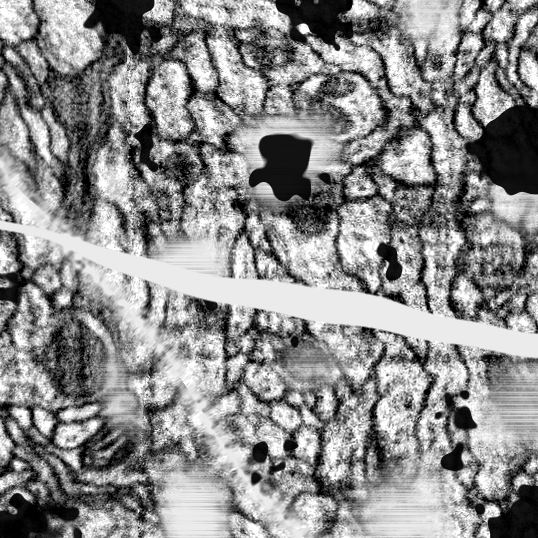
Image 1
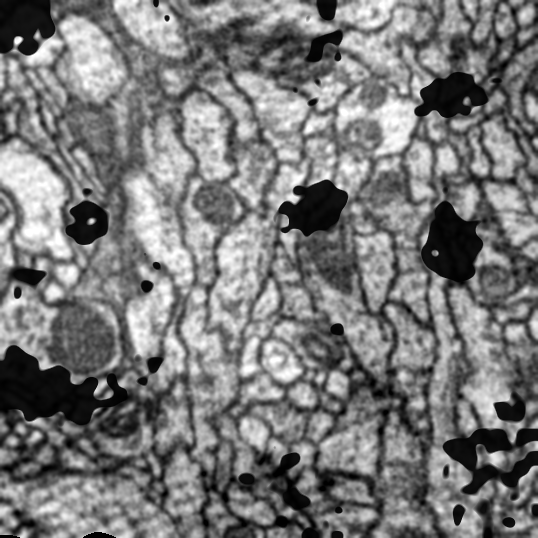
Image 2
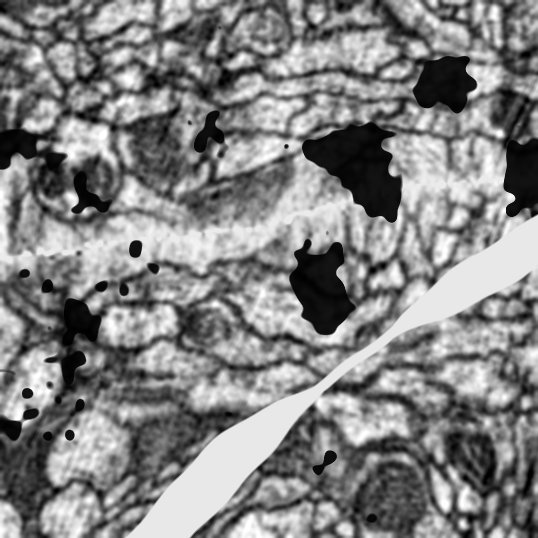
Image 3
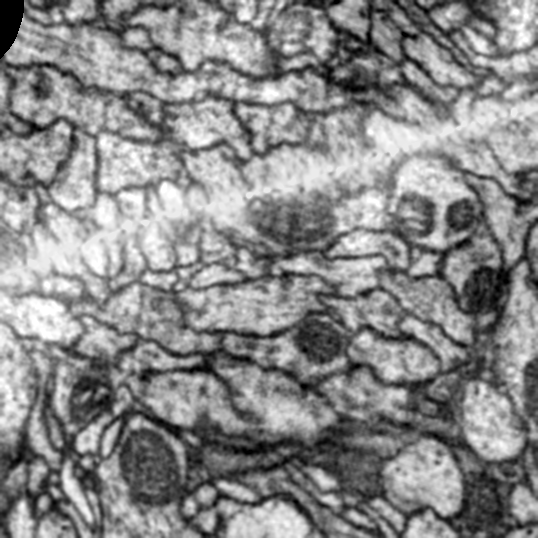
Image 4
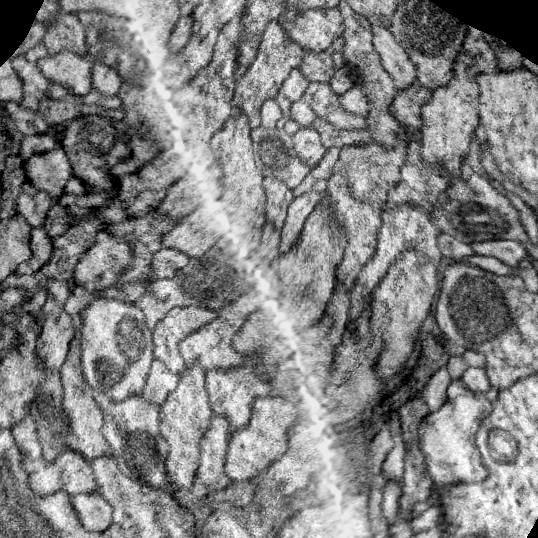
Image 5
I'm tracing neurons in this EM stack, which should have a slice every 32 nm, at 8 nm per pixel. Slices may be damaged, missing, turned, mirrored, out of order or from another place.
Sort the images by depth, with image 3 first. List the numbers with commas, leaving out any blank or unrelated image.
3, 2, 4, 5, 1

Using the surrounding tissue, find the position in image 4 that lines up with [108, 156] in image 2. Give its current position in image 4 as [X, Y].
[333, 452]

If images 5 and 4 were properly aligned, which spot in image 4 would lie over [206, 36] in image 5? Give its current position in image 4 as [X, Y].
[151, 82]

